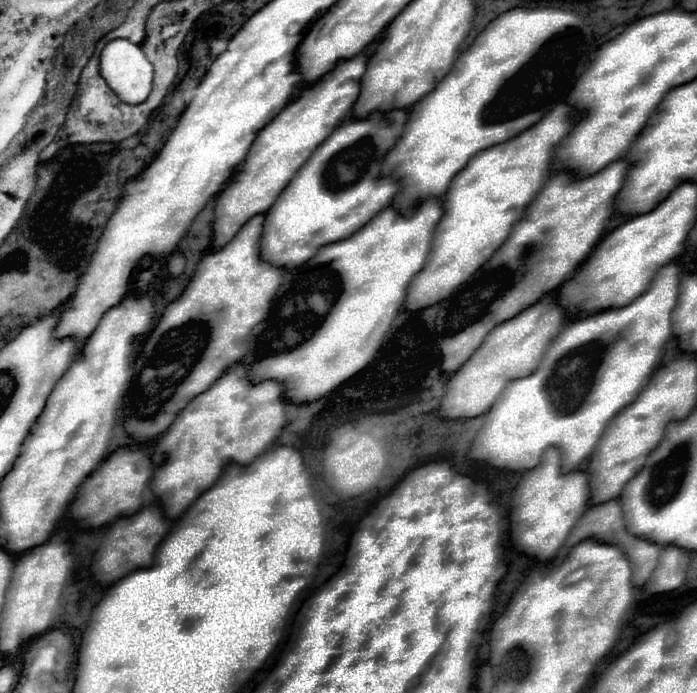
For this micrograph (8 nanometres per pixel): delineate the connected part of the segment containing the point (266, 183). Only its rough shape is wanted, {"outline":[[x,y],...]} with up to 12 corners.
{"outline":[[366,54],[302,88],[216,200],[212,252],[348,118]]}

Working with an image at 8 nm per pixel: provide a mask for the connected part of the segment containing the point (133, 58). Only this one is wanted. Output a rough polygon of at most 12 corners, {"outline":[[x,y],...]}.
{"outline":[[112,40],[100,74],[126,104],[148,98],[154,68],[140,46]]}

